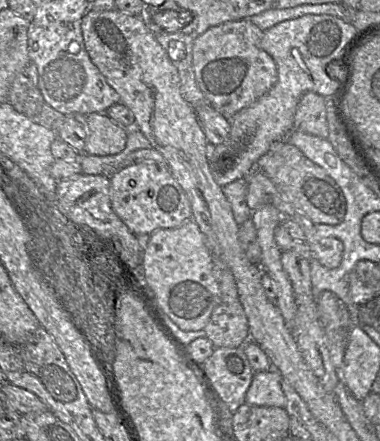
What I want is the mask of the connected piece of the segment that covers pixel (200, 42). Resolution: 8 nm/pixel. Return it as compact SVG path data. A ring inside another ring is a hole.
M249 19L229 21L194 36L193 69L198 87L212 107L229 121L244 107L265 95L277 82L277 66L273 58L259 47L264 31Z

